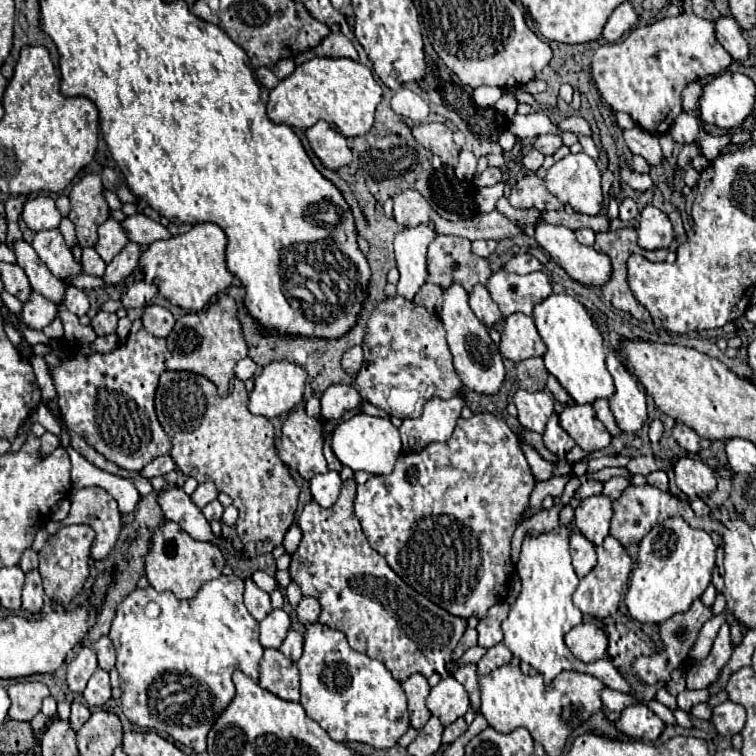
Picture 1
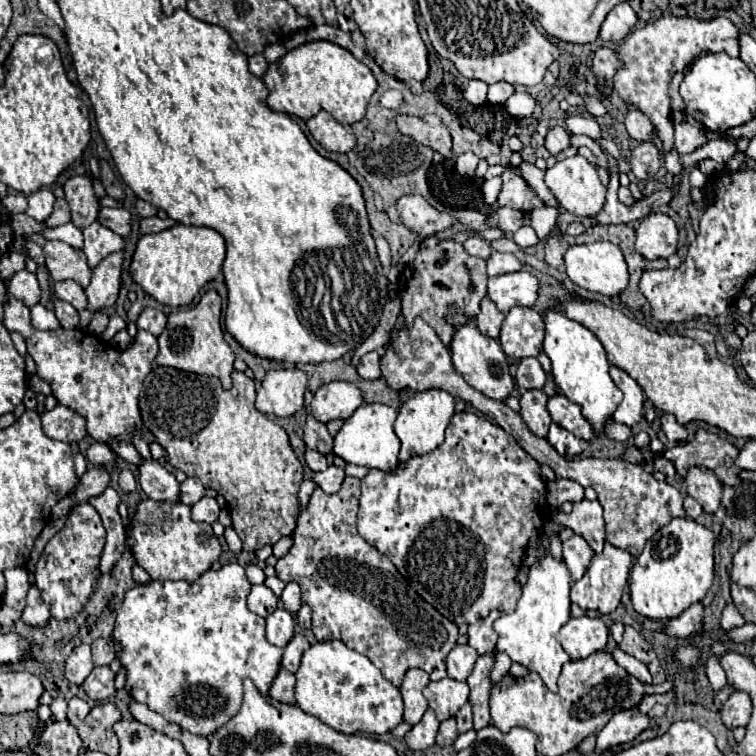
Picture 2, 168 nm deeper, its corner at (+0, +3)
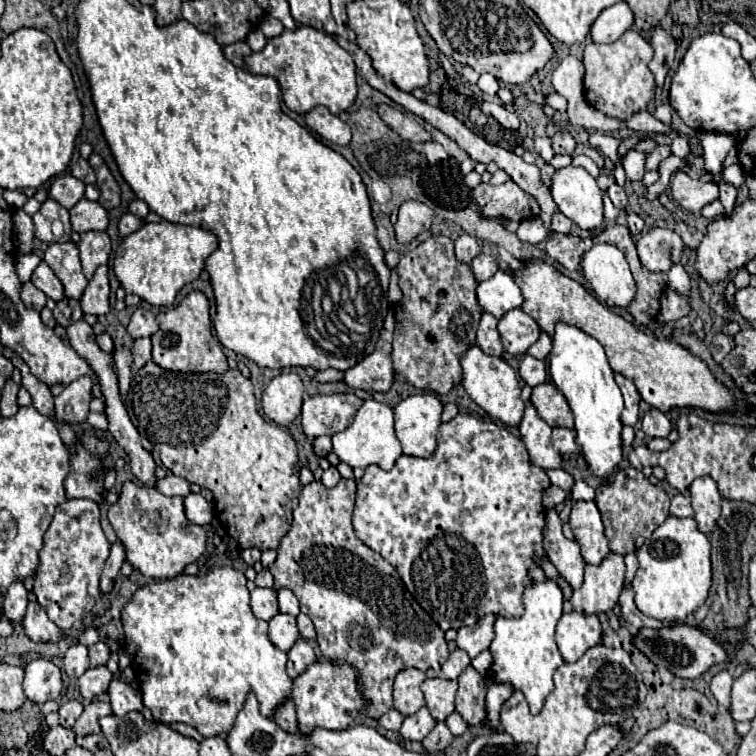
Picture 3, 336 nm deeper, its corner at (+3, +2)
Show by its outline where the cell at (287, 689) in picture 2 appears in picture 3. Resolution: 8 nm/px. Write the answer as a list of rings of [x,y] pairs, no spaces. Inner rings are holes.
[[[286,699],[282,705],[278,705],[276,713],[274,713],[274,721],[284,729],[294,733],[298,729],[298,721],[296,721],[296,711],[294,711],[294,701]]]

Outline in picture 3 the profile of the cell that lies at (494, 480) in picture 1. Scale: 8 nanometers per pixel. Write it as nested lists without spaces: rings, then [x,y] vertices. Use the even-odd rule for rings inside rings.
[[[456,415],[452,421],[440,425],[438,449],[434,451],[432,457],[420,459],[420,457],[402,455],[390,471],[382,471],[378,465],[370,465],[370,467],[366,467],[364,477],[356,483],[356,507],[354,507],[352,525],[354,525],[358,539],[362,543],[366,543],[370,549],[378,551],[390,565],[396,567],[406,589],[416,597],[420,607],[440,625],[442,631],[460,629],[464,625],[474,625],[486,613],[494,613],[494,615],[502,615],[502,617],[520,617],[520,613],[524,613],[522,591],[530,583],[528,569],[534,565],[532,555],[544,553],[542,551],[542,537],[544,537],[546,519],[544,519],[544,507],[542,507],[542,493],[550,485],[550,479],[548,479],[544,469],[530,463],[528,451],[526,451],[520,437],[512,435],[508,429],[498,427],[492,421],[482,421],[474,415]]]

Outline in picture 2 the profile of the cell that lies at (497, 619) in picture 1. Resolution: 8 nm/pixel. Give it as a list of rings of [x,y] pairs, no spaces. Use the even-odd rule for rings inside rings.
[[[493,610],[487,618],[477,620],[475,624],[469,624],[469,646],[477,650],[479,656],[483,654],[491,654],[495,652],[495,644],[497,644],[497,632],[493,630],[493,622],[501,616],[499,610]]]

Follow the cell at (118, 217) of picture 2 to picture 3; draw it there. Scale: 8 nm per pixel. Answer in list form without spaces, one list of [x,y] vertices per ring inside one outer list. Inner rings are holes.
[[[78,201],[70,209],[70,223],[76,233],[86,233],[86,231],[106,231],[108,227],[108,213],[98,201]]]

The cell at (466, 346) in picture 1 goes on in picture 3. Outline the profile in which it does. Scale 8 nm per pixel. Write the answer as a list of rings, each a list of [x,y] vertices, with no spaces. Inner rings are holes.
[[[470,345],[460,359],[462,365],[462,387],[466,393],[492,417],[500,419],[506,425],[518,425],[522,411],[524,411],[524,401],[520,399],[520,389],[516,381],[514,369],[500,357],[486,355],[478,345]]]

